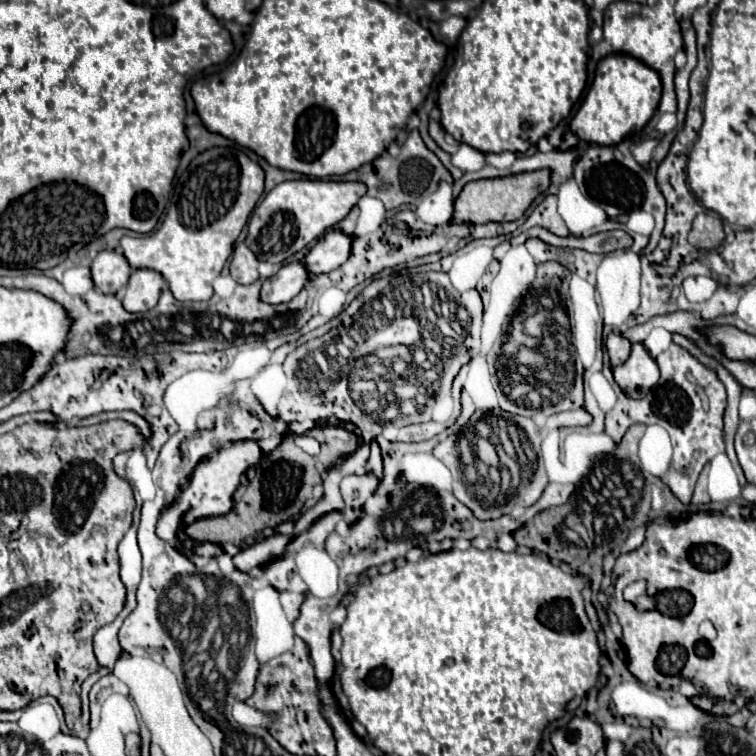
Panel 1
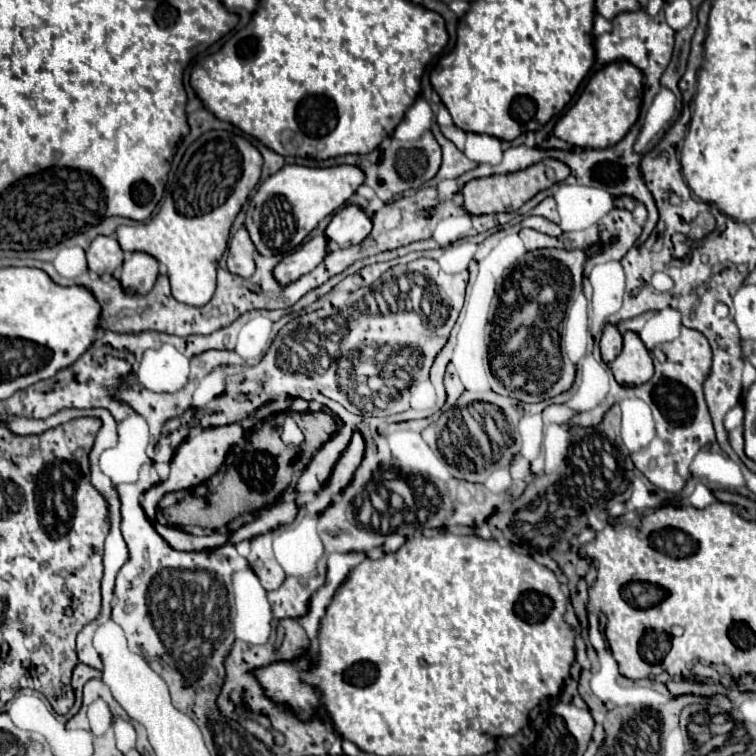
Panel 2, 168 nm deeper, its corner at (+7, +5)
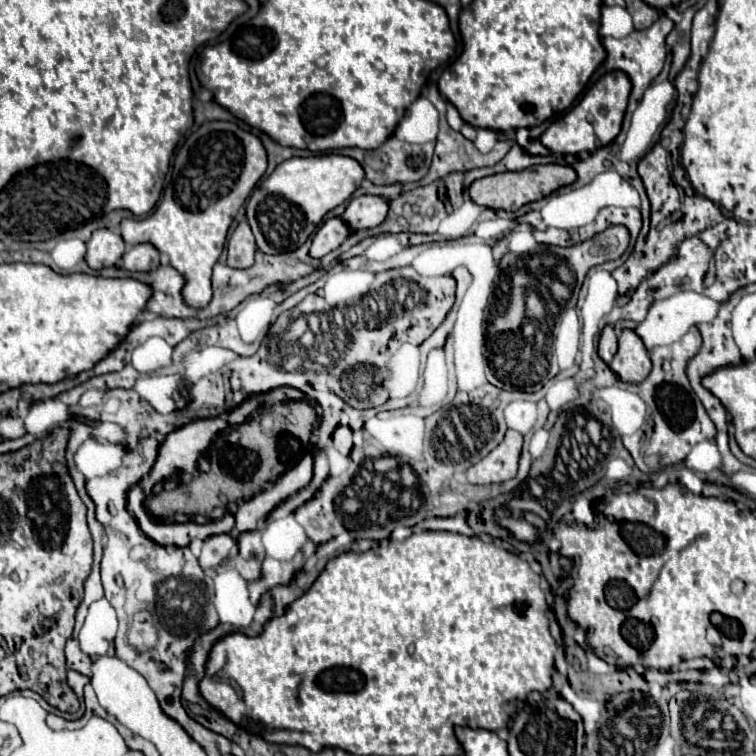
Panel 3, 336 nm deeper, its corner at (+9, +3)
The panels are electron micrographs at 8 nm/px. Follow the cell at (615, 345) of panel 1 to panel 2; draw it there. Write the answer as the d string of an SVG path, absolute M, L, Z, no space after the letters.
M611 324L605 326L599 346L601 346L601 356L603 356L603 360L605 360L607 364L613 362L613 360L619 356L621 348L623 348L623 336L621 336L621 332L617 330L617 326L611 326Z

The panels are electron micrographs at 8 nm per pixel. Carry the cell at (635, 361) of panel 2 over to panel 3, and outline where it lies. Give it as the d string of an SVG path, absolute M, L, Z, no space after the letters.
M623 330L619 336L619 350L609 362L609 368L623 382L643 382L651 370L649 352L643 346L643 340L633 330Z

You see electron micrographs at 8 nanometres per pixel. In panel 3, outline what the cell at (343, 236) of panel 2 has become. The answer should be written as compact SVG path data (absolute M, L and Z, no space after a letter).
M363 194L351 200L347 206L343 220L353 228L353 230L363 230L363 228L375 228L379 226L389 210L389 202L383 196L373 196L373 194Z

